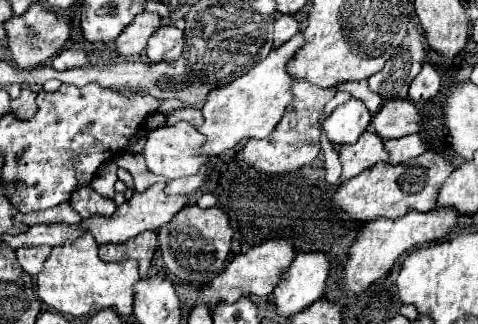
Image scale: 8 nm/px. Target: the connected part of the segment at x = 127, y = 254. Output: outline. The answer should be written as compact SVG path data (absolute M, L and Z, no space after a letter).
M143 231L137 237L117 243L117 245L101 245L99 257L103 261L125 261L135 259L139 261L139 273L141 277L147 277L153 253L157 249L157 233L155 231Z

